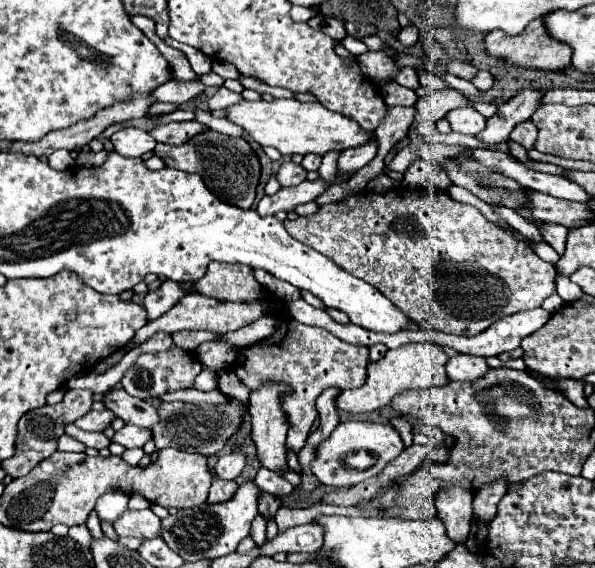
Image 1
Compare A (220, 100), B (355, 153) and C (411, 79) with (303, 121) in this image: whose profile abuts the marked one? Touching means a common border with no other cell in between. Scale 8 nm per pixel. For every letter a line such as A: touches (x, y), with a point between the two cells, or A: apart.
A: touches (233, 103)
B: touches (357, 145)
C: apart

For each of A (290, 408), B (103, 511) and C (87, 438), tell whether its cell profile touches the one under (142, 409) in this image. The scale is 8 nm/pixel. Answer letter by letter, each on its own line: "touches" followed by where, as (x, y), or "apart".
A: apart
B: apart
C: apart

